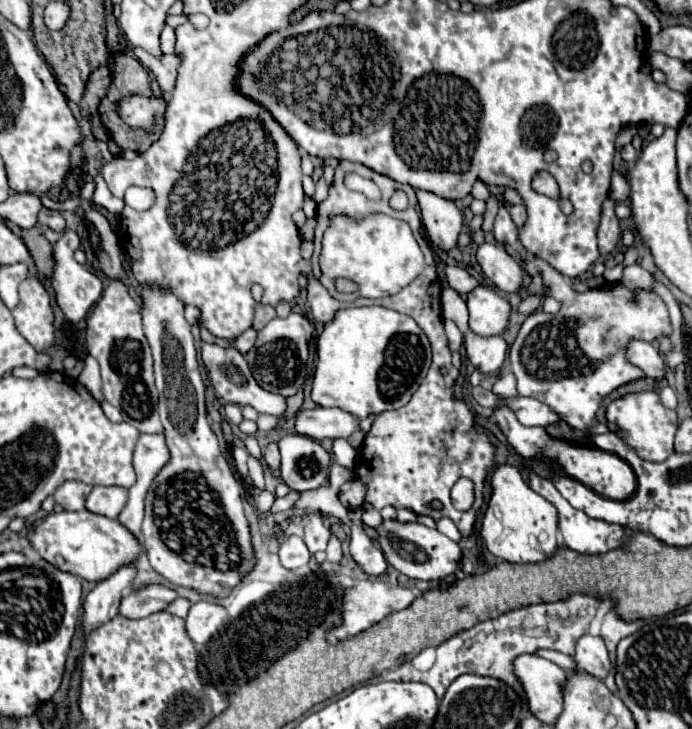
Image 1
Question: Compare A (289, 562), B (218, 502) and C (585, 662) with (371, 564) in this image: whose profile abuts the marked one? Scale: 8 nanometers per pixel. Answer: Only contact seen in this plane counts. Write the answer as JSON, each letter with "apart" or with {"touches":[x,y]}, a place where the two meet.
{"A":"apart","B":"apart","C":"apart"}

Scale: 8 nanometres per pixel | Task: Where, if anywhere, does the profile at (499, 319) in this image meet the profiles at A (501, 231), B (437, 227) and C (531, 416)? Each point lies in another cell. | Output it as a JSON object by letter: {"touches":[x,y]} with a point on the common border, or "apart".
{"A":"apart","B":"apart","C":"apart"}

